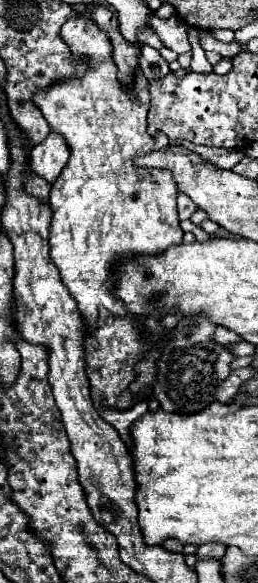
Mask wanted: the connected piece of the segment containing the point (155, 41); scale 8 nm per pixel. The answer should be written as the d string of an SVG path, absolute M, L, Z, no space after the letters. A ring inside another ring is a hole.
M143 28L143 30L139 30L137 32L137 38L139 38L139 42L143 42L143 44L149 44L151 48L163 48L163 44L161 44L161 40L155 36L155 34L151 34L151 32L147 32L147 28Z

